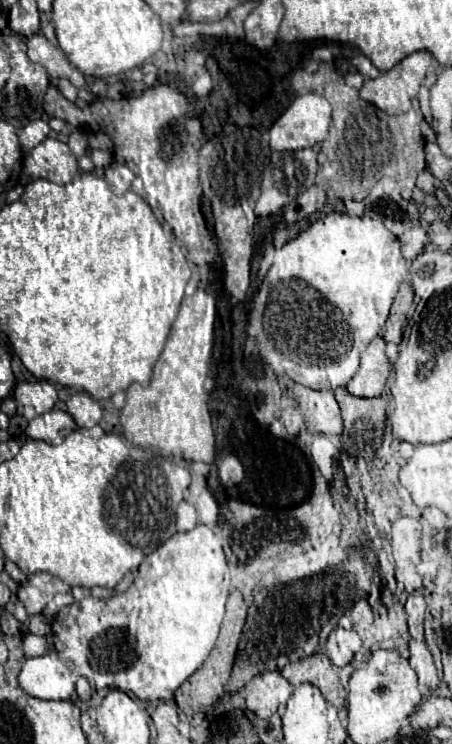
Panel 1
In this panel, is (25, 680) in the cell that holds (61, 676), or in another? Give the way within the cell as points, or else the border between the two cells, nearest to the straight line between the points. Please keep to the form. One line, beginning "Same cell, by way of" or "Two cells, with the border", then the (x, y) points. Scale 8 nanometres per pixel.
Same cell, by way of (43, 671)

